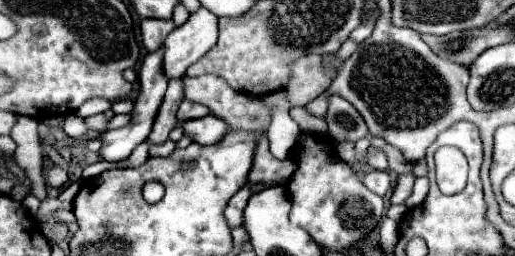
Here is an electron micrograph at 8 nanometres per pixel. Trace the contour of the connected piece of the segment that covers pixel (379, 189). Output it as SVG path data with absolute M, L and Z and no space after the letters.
M371 171L371 173L367 173L365 177L363 177L363 183L371 189L371 191L375 191L377 195L385 195L387 191L389 191L389 187L391 187L391 175L387 173L387 171Z

